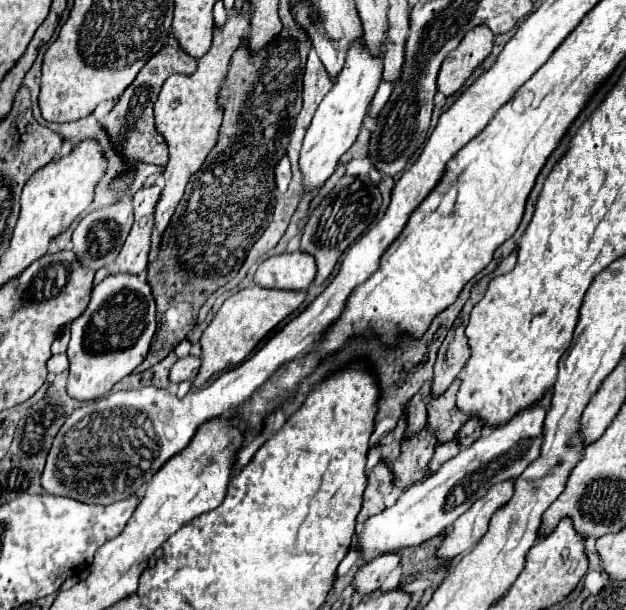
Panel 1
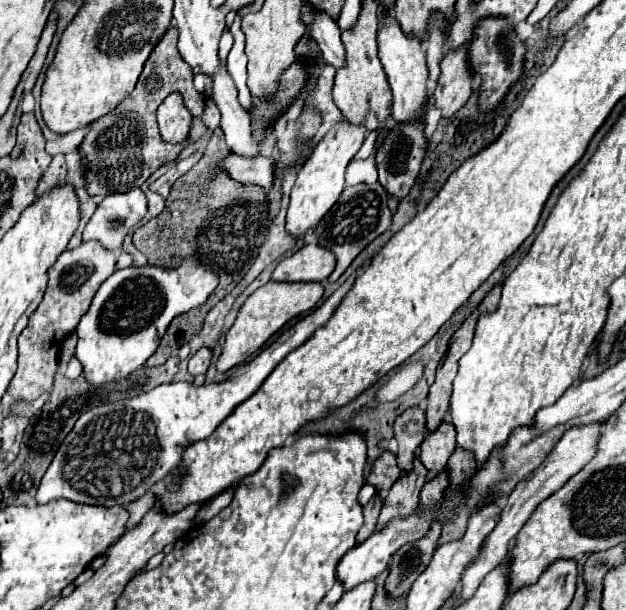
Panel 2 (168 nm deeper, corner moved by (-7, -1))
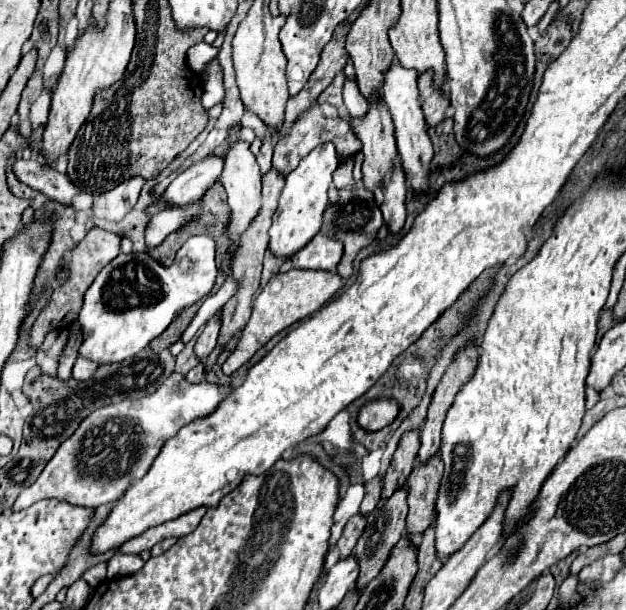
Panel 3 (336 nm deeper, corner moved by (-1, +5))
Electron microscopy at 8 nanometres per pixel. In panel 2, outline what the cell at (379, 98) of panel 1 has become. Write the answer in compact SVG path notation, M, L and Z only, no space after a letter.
M373 131L365 138L363 145L361 146L355 157L352 159L352 161L358 159L367 159L369 156L375 153L375 143L379 133L379 131Z

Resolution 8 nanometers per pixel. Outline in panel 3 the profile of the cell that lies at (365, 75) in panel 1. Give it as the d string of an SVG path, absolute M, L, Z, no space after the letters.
M331 143L315 147L295 171L287 175L287 185L279 197L279 207L273 215L273 225L269 229L271 241L269 241L269 251L275 257L291 257L299 249L303 249L321 229L323 221L323 211L327 209L327 189L333 181L333 173L337 169L337 153Z

